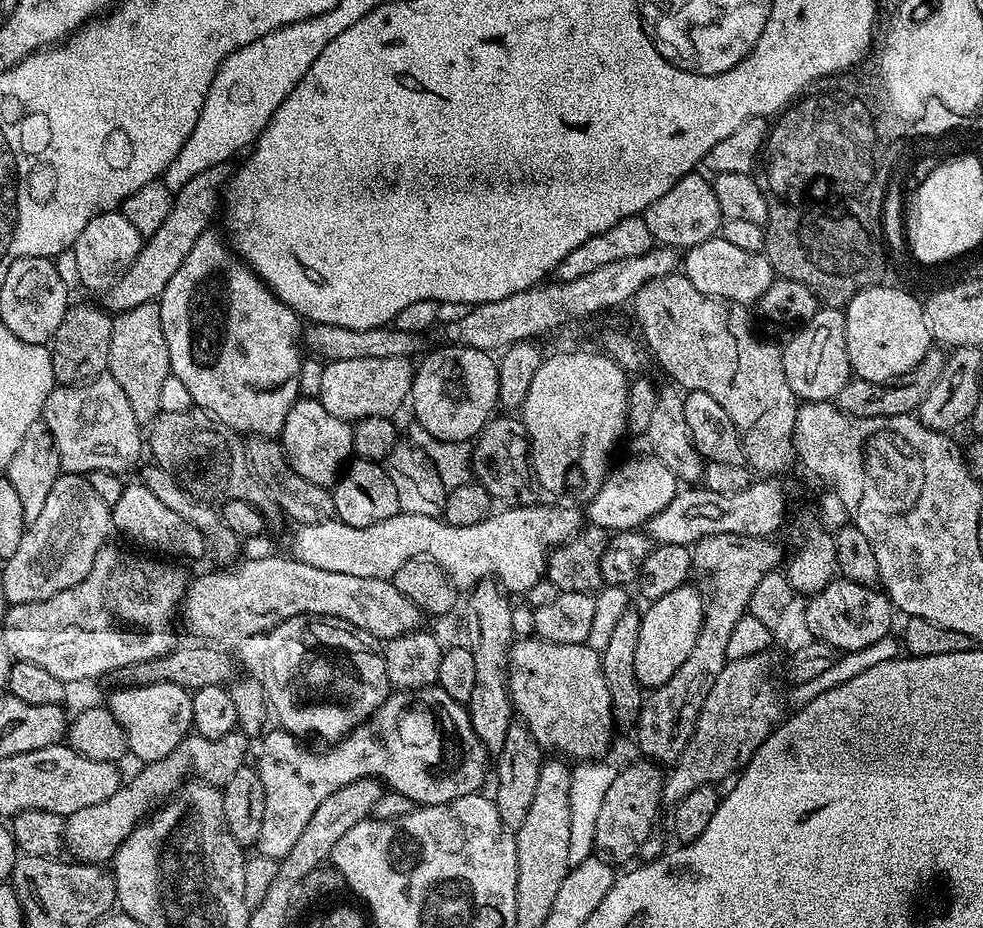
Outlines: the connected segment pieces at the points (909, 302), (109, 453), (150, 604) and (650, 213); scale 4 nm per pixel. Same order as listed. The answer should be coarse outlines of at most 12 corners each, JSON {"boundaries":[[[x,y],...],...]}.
{"boundaries":[[[897,286],[843,309],[859,379],[887,384],[934,341],[924,305]],[[110,374],[53,387],[61,469],[124,474],[142,425]],[[105,546],[11,605],[8,653],[65,682],[178,647],[190,576]],[[712,180],[674,182],[643,218],[653,241],[687,250],[722,217]]]}

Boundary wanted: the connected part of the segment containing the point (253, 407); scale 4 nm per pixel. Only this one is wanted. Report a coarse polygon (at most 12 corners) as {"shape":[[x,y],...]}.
{"shape":[[214,232],[158,301],[172,375],[276,438],[302,320]]}

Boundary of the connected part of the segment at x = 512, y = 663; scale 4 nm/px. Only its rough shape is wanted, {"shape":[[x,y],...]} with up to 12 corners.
{"shape":[[517,639],[515,715],[572,762],[607,757],[601,653]]}

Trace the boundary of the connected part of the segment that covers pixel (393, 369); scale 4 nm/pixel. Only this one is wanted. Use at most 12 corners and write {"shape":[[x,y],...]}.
{"shape":[[405,357],[324,364],[320,404],[355,422],[405,407]]}

